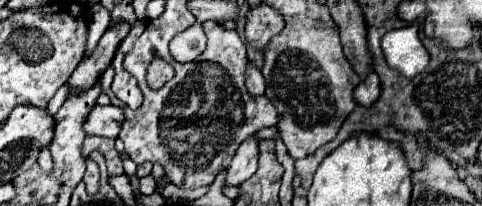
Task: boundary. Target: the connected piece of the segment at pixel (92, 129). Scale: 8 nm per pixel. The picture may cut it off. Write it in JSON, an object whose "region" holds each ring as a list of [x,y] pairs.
{"region":[[[94,105],[84,121],[86,135],[116,139],[120,127],[122,127],[122,111],[114,105],[108,105],[108,107]]]}

